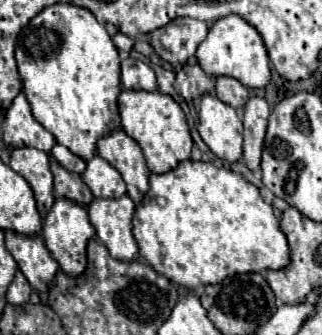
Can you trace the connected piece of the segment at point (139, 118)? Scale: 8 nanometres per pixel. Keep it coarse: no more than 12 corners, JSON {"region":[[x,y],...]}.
{"region":[[123,90],[121,128],[153,174],[189,160],[181,106],[161,92]]}

